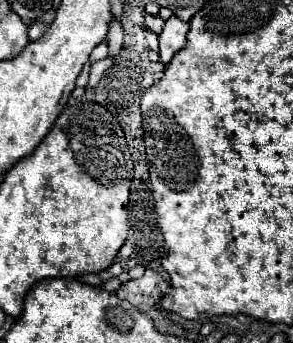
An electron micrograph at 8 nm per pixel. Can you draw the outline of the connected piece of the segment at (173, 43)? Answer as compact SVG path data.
M171 16L165 22L163 30L159 32L159 54L163 64L167 64L175 56L175 52L185 46L187 32L189 32L189 24L177 16Z

